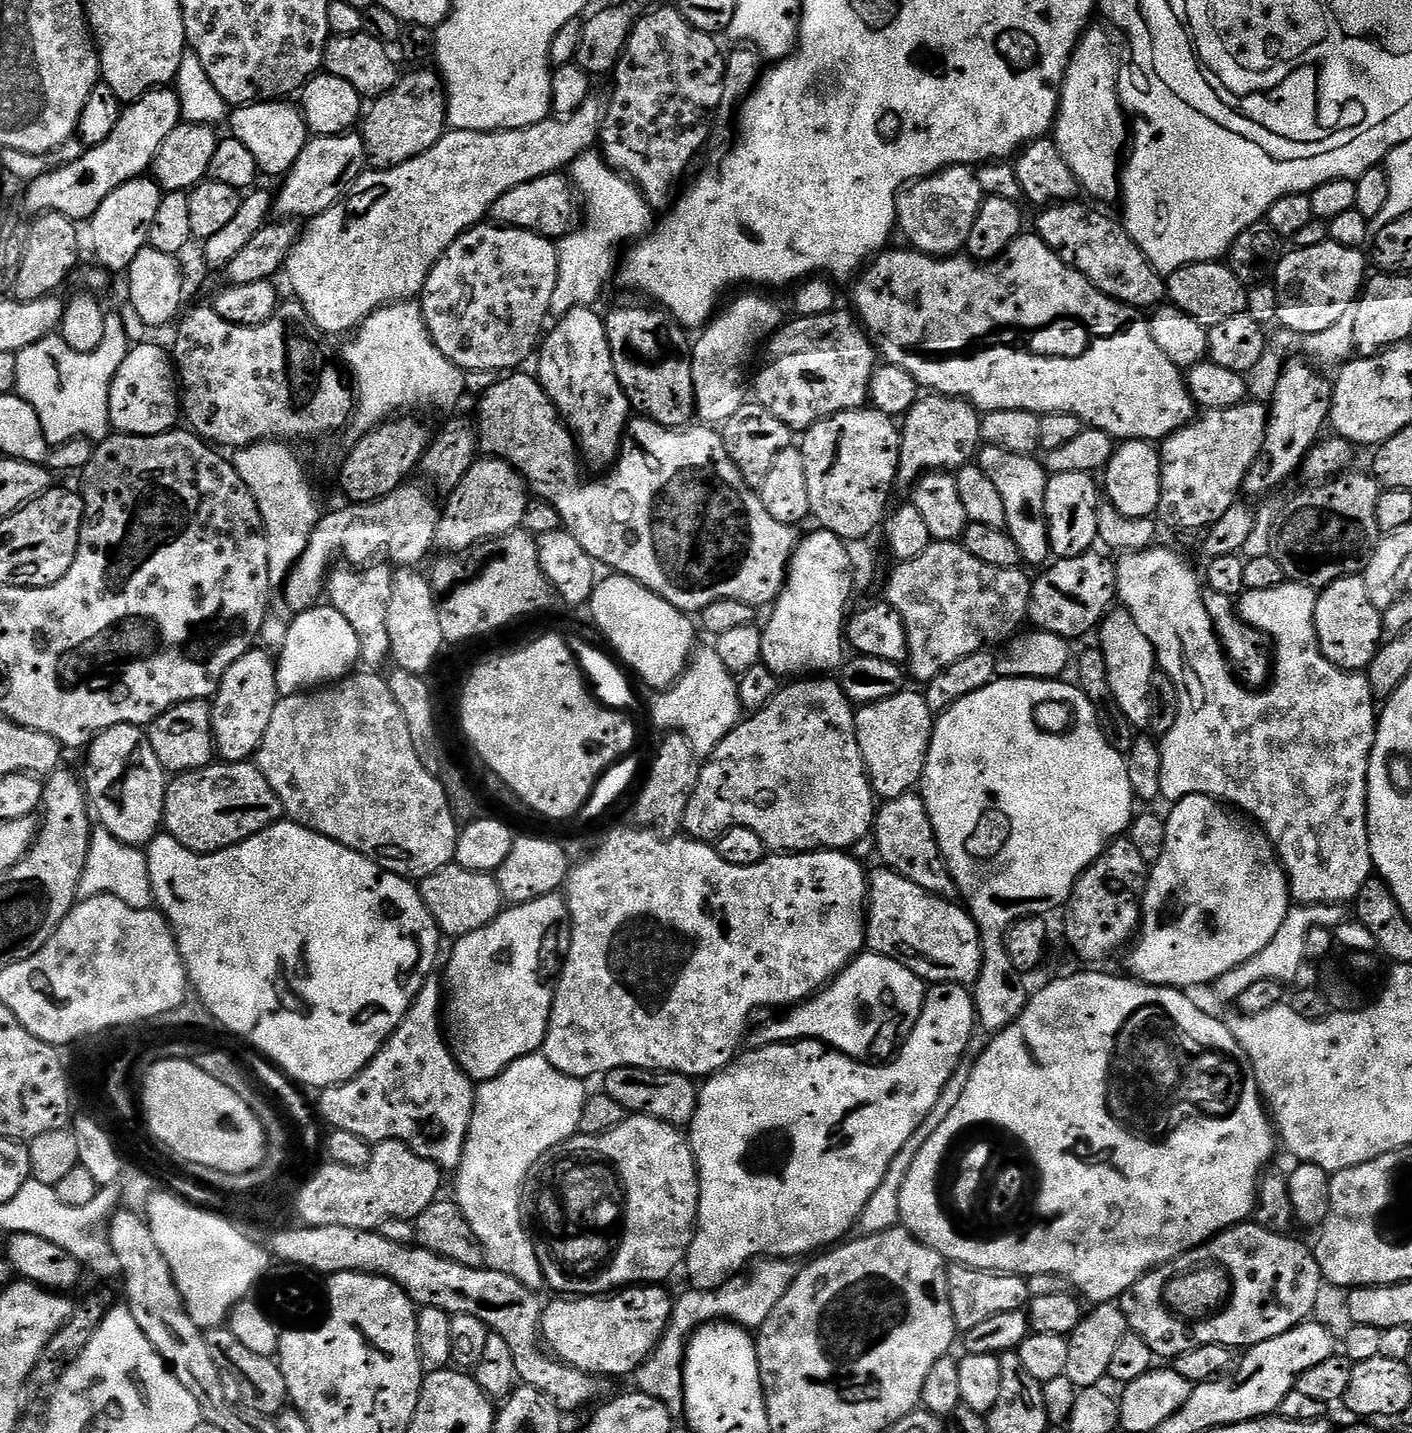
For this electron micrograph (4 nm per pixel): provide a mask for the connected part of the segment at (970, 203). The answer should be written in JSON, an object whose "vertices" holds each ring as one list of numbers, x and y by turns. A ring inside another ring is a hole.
{"vertices":[[956,164,907,185,896,198,896,222,899,231,904,231,905,238,912,243,909,245,915,251,941,258,955,256,967,249,970,229,985,199,975,171,963,164]]}

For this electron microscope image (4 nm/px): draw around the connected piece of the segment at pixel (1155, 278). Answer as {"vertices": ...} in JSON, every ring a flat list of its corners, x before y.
{"vertices":[[1057,202,1039,209,1035,235,1046,242,1048,249,1062,262,1077,268,1102,294,1129,304,1131,308,1152,310,1165,303,1166,280,1142,254,1130,238,1123,223,1096,208,1087,208,1081,202]]}

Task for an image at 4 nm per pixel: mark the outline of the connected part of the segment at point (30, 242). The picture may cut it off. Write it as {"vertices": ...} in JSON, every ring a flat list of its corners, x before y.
{"vertices":[[41,212,23,237,24,250,20,253,20,264,14,273,16,284,15,299,41,300,59,293,60,287,68,280,68,275,76,268,80,260,80,232,77,221,66,214,57,212]]}

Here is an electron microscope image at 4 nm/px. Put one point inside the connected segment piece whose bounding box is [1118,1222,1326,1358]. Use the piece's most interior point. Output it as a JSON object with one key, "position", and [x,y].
{"position":[1277,1279]}

